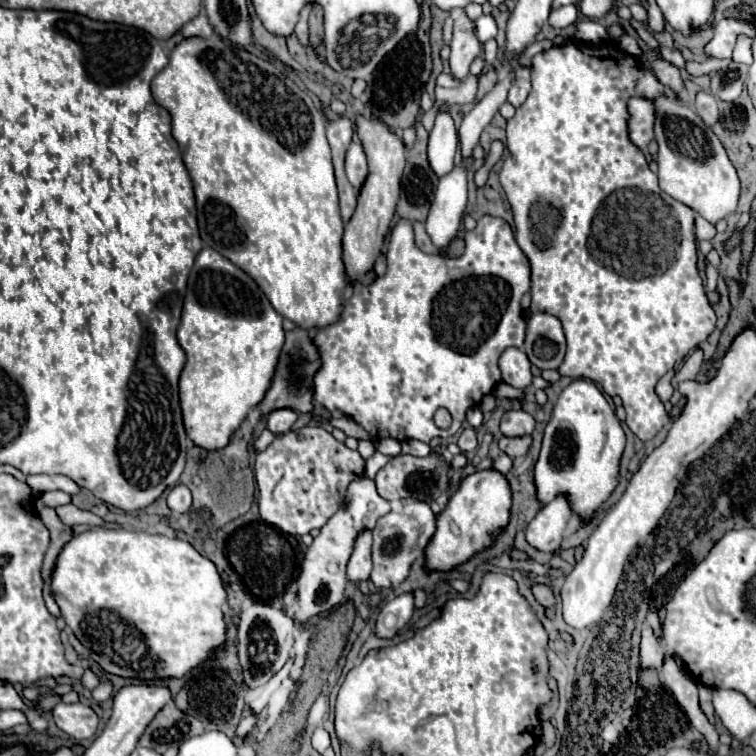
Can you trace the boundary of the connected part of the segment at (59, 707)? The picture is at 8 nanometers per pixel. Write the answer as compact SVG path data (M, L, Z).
M57 703L53 709L53 719L59 729L75 737L77 741L91 739L99 727L97 713L83 703L73 703L73 705Z

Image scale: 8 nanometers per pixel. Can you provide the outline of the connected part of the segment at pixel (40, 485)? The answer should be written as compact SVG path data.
M29 475L27 477L27 485L33 491L59 489L59 491L65 491L69 495L81 493L81 487L77 487L77 483L73 483L73 479L69 479L65 475Z

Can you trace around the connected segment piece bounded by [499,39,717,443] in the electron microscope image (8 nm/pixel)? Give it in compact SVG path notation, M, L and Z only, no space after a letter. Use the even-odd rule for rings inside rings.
M569 39L563 45L555 45L551 49L545 49L533 57L533 69L531 69L531 83L533 89L527 97L527 101L515 111L515 117L507 121L507 147L509 157L503 161L503 169L499 173L501 187L507 193L507 199L513 209L515 217L515 239L529 259L531 265L531 311L543 311L555 315L563 323L563 331L566 337L566 354L563 365L559 367L561 375L567 375L571 379L589 379L601 389L615 397L619 395L623 399L623 407L627 411L627 427L645 443L651 441L665 425L669 425L669 415L665 411L663 401L655 393L657 381L675 367L681 357L689 355L693 349L697 349L707 337L713 333L717 317L713 307L709 305L703 279L697 269L697 241L695 241L695 211L673 197L669 197L665 191L661 191L657 183L657 175L649 169L649 163L643 155L643 151L637 151L633 143L629 143L629 109L627 103L631 97L661 97L667 95L665 87L659 83L659 79L653 75L653 71L645 69L637 57L623 53L619 47L615 47L613 41L607 41L607 45L595 45L579 43L577 39ZM535 239L545 239L545 245L535 245Z

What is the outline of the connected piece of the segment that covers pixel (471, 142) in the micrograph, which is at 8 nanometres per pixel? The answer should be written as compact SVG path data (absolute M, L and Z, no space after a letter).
M503 73L495 85L493 91L489 91L483 101L479 101L473 111L469 115L465 115L461 127L459 127L459 139L461 139L461 149L463 149L463 157L471 157L473 147L479 141L479 135L483 131L483 127L491 121L491 117L497 113L499 105L505 103L507 99L507 89L511 85L511 75L513 73Z

